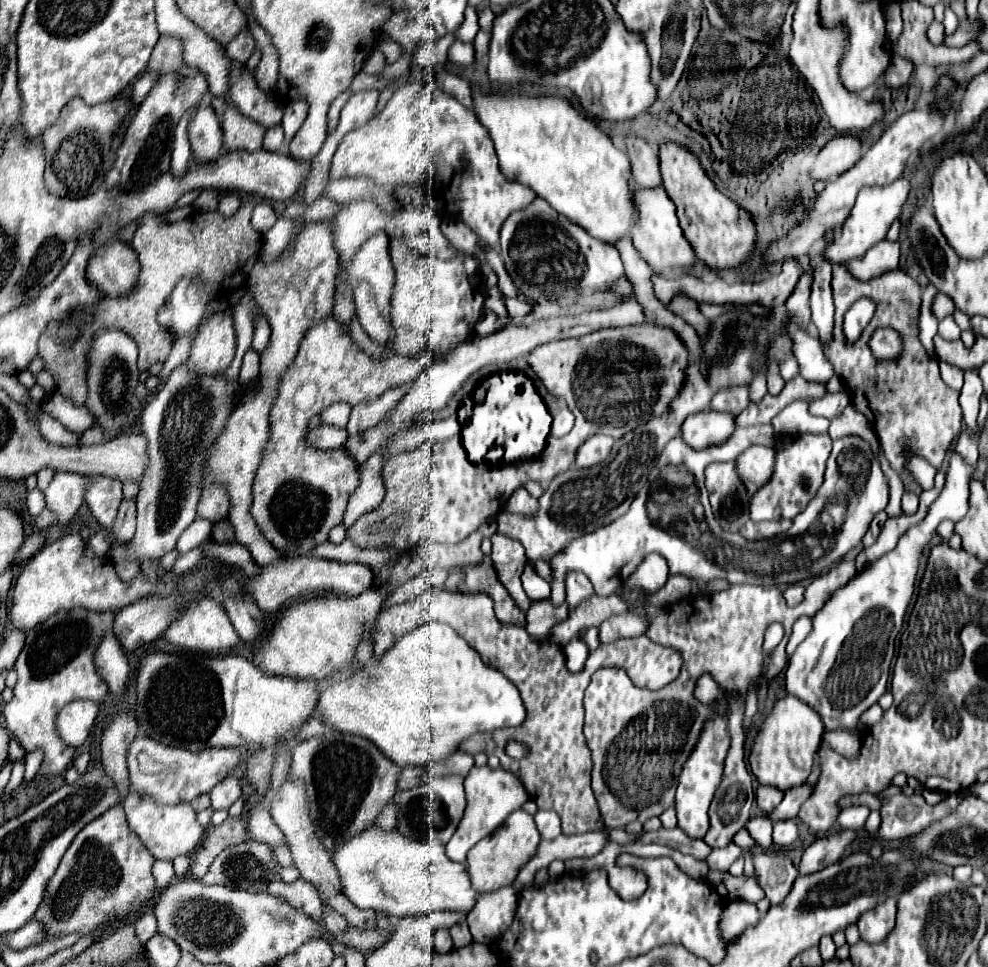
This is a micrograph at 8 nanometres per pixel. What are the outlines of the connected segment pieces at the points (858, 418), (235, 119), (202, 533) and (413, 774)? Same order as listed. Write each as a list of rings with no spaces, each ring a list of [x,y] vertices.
[[[848,404],[848,406],[842,410],[842,414],[836,416],[836,418],[830,422],[830,430],[828,430],[828,434],[830,434],[832,440],[836,440],[836,438],[844,438],[844,436],[858,436],[858,438],[864,438],[864,440],[872,446],[872,452],[876,454],[876,458],[878,458],[878,454],[880,454],[880,444],[878,444],[878,438],[876,438],[872,426],[868,426],[868,420],[866,420],[860,412],[856,412],[856,410],[852,408],[852,404]]]
[[[236,108],[226,110],[221,126],[224,130],[224,148],[228,150],[238,150],[238,148],[260,150],[262,148],[262,136],[266,128],[242,116]]]
[[[196,518],[184,532],[182,536],[178,538],[178,544],[176,544],[176,550],[178,554],[186,554],[190,550],[194,550],[196,546],[200,546],[208,534],[212,530],[212,522],[206,520],[206,518]]]
[[[406,766],[406,768],[402,770],[400,780],[398,780],[398,790],[406,790],[406,788],[416,786],[416,784],[420,782],[422,774],[424,774],[424,768],[420,768],[420,766],[418,766],[418,768],[416,768],[416,766]]]

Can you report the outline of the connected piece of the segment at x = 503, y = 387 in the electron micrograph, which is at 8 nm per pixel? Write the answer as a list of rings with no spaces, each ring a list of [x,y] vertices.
[[[498,372],[486,378],[482,382],[482,388],[486,392],[484,400],[476,400],[472,392],[462,400],[462,406],[458,408],[458,422],[462,428],[460,434],[468,458],[480,464],[492,444],[504,446],[506,462],[518,462],[520,458],[528,460],[538,456],[546,446],[552,416],[540,394],[536,392],[532,380],[520,372]]]

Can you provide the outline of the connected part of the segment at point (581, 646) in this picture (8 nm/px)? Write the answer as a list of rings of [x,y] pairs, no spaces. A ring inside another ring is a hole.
[[[576,636],[572,642],[568,642],[568,646],[564,648],[564,654],[566,654],[566,666],[572,674],[578,674],[582,668],[584,668],[584,662],[588,658],[588,648],[584,642],[578,640],[580,636]]]

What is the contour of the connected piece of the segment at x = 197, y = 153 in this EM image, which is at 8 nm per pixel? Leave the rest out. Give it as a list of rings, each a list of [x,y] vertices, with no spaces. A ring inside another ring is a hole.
[[[200,104],[188,124],[188,140],[192,146],[194,160],[210,162],[220,154],[222,148],[222,128],[212,106]]]

